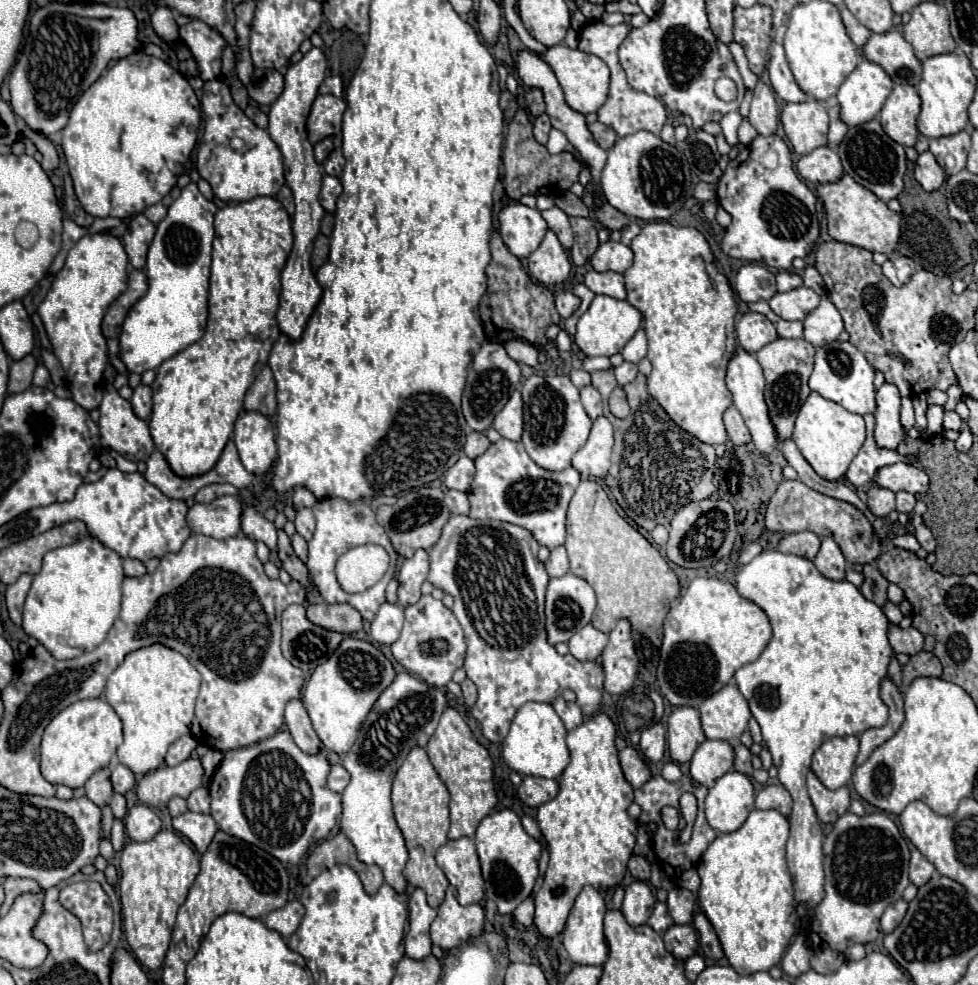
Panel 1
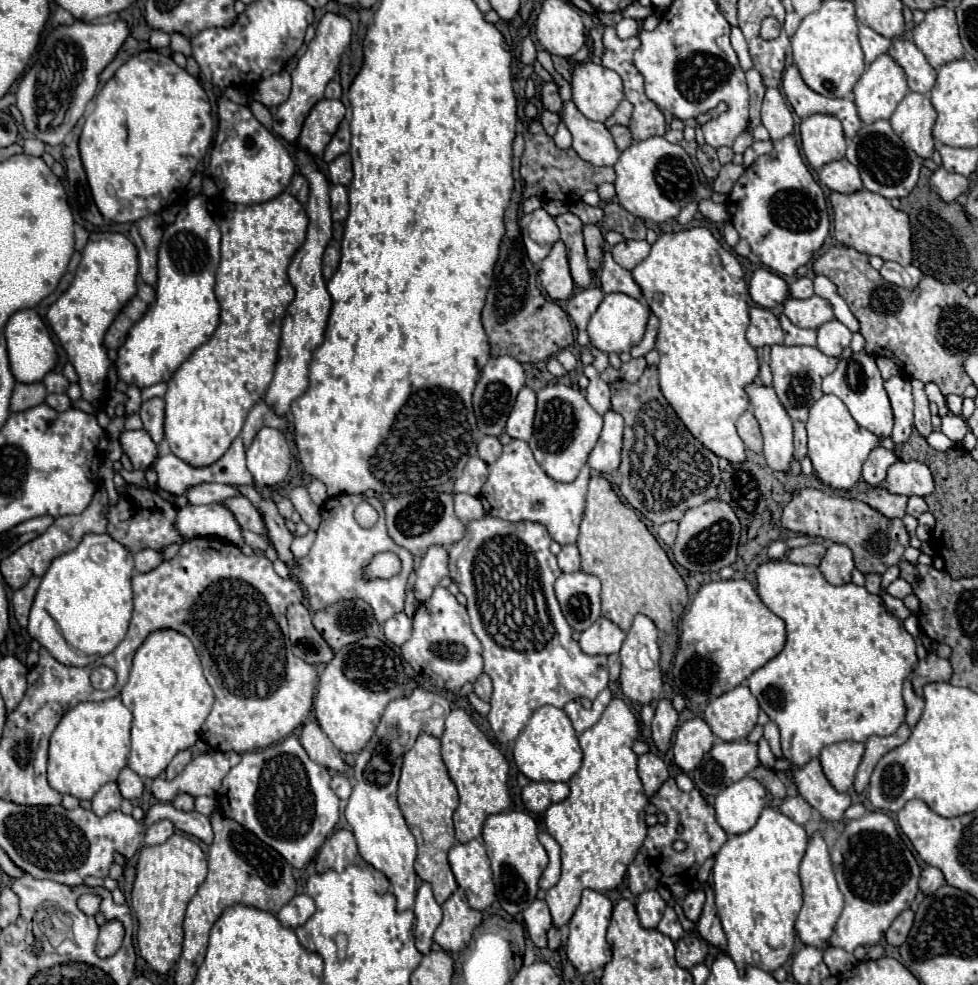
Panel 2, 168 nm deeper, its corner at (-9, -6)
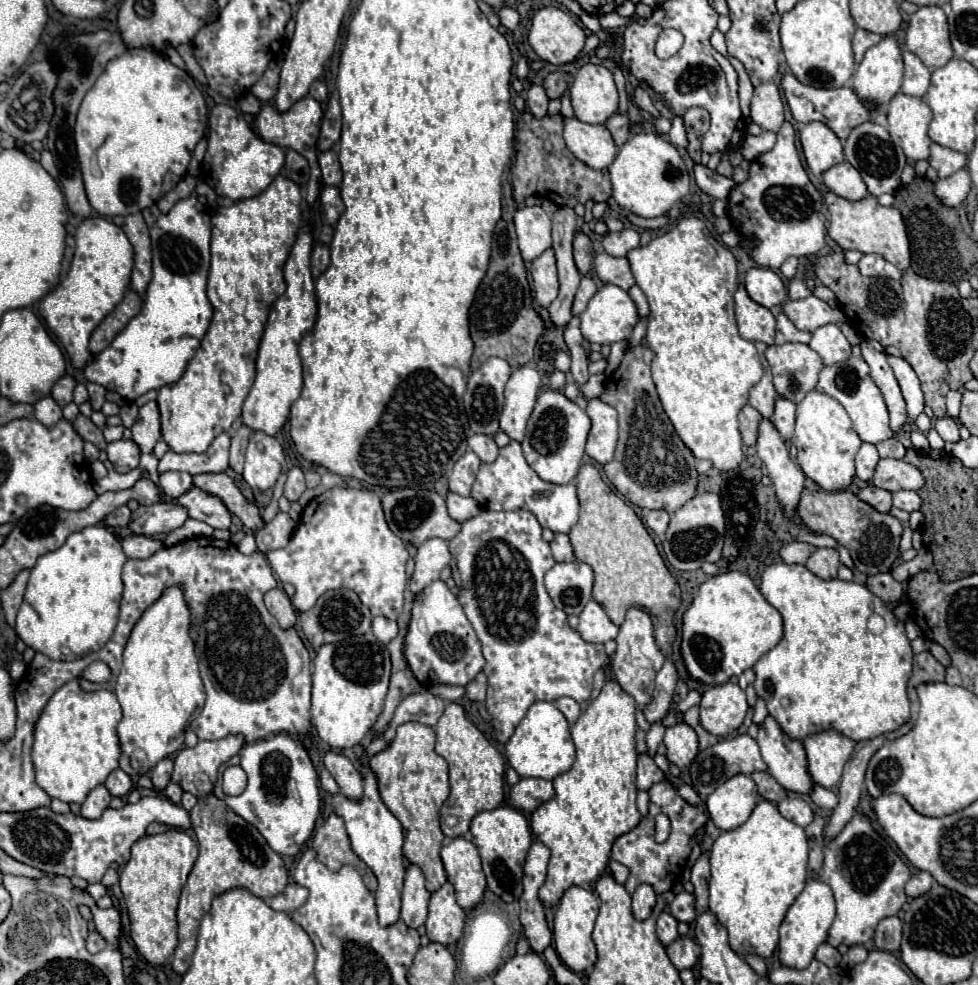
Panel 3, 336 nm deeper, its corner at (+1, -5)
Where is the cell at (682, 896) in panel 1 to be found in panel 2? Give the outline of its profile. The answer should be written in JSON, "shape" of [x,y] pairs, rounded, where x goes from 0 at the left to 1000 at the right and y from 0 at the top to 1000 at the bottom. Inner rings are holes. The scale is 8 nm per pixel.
{"shape":[[[709,904],[709,906],[702,908],[700,914],[696,916],[700,930],[702,930],[709,938],[711,938],[711,936],[715,934],[715,930],[717,930],[719,916],[721,916],[721,908],[719,908],[719,904]]]}

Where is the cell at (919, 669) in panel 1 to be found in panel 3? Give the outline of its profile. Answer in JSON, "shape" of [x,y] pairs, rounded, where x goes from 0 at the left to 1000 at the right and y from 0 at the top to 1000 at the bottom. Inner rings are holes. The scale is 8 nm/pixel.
{"shape":[[[944,661],[944,663],[936,665],[934,685],[931,685],[931,691],[929,691],[929,710],[936,712],[938,695],[942,695],[946,691],[964,691],[962,687],[964,687],[962,685],[962,675],[950,661]]]}

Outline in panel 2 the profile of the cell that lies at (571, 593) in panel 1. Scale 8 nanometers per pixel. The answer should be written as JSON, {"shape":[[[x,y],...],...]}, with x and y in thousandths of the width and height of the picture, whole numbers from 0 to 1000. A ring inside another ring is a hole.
{"shape":[[[598,581],[574,583],[567,591],[567,603],[580,634],[588,642],[600,640],[615,625],[615,591]]]}

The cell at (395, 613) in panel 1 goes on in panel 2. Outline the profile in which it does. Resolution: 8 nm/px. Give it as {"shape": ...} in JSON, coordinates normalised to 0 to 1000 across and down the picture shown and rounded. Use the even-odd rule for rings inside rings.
{"shape":[[[408,621],[408,623],[400,625],[400,627],[392,634],[394,648],[396,648],[400,654],[404,654],[404,656],[414,654],[414,652],[420,648],[420,640],[422,640],[422,631],[420,631],[420,627],[418,627],[414,621]]]}

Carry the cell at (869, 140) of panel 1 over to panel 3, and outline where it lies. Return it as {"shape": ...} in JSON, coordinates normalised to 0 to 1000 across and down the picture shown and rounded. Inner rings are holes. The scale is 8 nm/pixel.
{"shape":[[[882,125],[876,131],[870,133],[868,141],[862,145],[864,151],[864,161],[876,170],[880,176],[882,184],[887,186],[887,192],[891,198],[901,198],[901,196],[915,196],[921,188],[921,174],[925,170],[925,157],[923,153],[913,147],[909,133],[897,125]]]}

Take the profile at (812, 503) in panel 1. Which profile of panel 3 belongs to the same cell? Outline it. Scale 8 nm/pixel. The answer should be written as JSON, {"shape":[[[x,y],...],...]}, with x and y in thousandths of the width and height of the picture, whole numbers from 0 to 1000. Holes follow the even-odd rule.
{"shape":[[[823,496],[819,501],[817,511],[817,527],[833,541],[848,543],[856,547],[862,555],[868,557],[876,580],[884,584],[897,584],[897,582],[909,582],[913,578],[913,572],[919,563],[919,549],[923,541],[923,533],[919,527],[911,525],[909,521],[899,521],[884,509],[880,509],[870,498],[827,498]]]}

